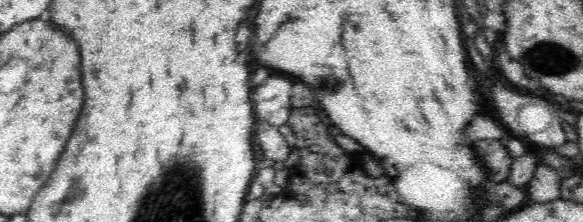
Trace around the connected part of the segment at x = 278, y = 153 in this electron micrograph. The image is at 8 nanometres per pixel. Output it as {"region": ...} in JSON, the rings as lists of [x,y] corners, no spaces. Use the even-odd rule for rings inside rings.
{"region":[[[259,121],[254,135],[264,153],[264,159],[273,159],[276,166],[282,165],[288,159],[290,146],[285,142],[285,138],[277,126],[269,122]]]}

